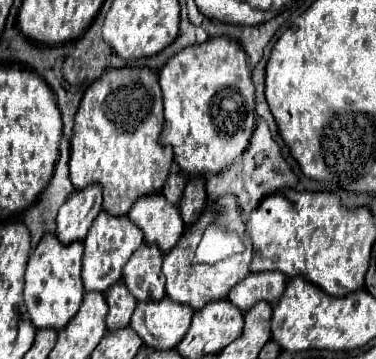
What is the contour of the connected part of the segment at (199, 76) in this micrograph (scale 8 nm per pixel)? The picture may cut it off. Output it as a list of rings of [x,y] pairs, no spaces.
[[[220,36],[180,50],[160,70],[160,88],[164,98],[164,128],[160,134],[160,144],[172,146],[174,160],[182,172],[192,176],[220,174],[244,154],[256,128],[256,100],[246,52],[238,42]]]

